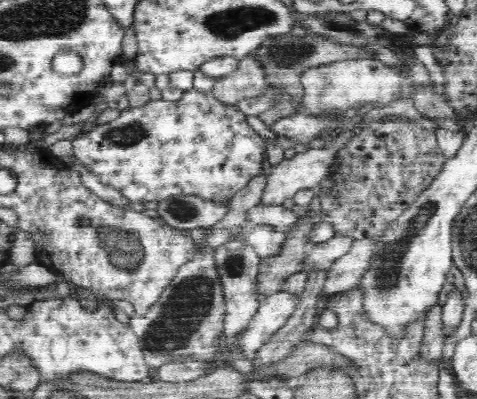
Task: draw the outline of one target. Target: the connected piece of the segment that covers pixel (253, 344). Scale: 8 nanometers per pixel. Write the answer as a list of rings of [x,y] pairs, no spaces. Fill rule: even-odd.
[[[282,292],[262,297],[258,311],[248,321],[248,327],[238,335],[240,339],[236,346],[249,361],[254,361],[258,349],[284,327],[287,319],[296,311],[299,299],[299,295]]]

